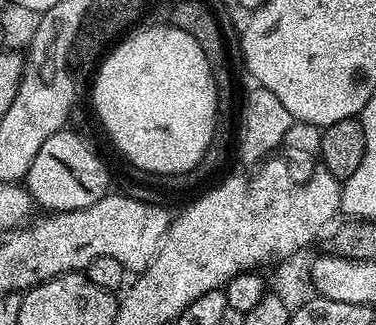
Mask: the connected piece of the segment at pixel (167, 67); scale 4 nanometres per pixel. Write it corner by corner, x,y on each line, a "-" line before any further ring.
165,24
123,36
103,56
93,74
92,93
94,89
94,109
107,135
114,140
115,147
136,168
143,169
149,175
172,177
179,173
195,172
201,166
202,157
214,140
214,130
220,120
220,98
214,72
210,70
204,51
200,51
200,43
196,43
188,31

